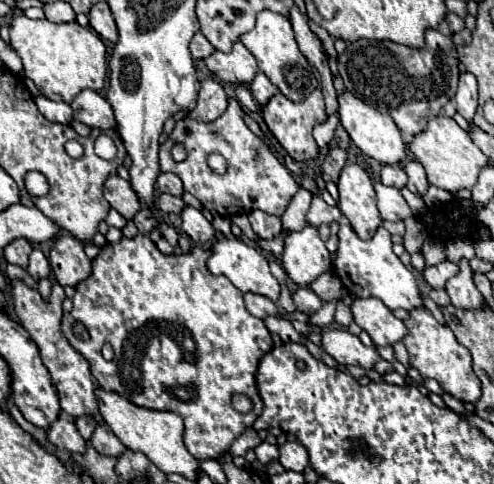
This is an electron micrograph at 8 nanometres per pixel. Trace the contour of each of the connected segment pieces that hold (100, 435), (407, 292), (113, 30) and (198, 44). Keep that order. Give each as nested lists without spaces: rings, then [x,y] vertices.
[[[101,420],[93,432],[93,438],[91,438],[91,444],[101,452],[101,454],[107,454],[107,456],[119,456],[123,454],[127,448],[123,446],[123,442],[107,428],[107,424]]]
[[[343,218],[337,238],[339,238],[339,246],[335,252],[333,270],[339,276],[339,280],[343,282],[343,286],[347,288],[347,292],[351,292],[353,296],[359,296],[359,298],[375,296],[391,310],[395,310],[395,308],[413,310],[423,304],[415,276],[401,264],[401,260],[391,250],[391,234],[387,228],[379,226],[375,236],[365,242],[361,238],[357,238],[357,234],[349,226],[349,222]]]
[[[97,2],[91,12],[89,12],[89,24],[91,28],[105,40],[115,42],[117,40],[117,26],[115,20],[111,16],[111,10],[107,6],[107,2]]]
[[[197,32],[197,34],[191,38],[191,42],[189,42],[189,50],[191,50],[191,56],[197,58],[197,60],[207,58],[211,52],[215,52],[215,48],[211,46],[211,42],[209,42],[201,32]]]

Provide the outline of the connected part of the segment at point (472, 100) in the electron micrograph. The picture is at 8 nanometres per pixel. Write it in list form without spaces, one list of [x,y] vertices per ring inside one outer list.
[[[463,72],[459,76],[455,102],[457,102],[457,112],[467,122],[471,122],[475,116],[475,110],[477,110],[477,78],[473,78],[473,74]]]

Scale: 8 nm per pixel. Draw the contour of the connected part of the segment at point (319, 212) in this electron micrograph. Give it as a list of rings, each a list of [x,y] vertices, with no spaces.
[[[313,196],[311,208],[307,212],[307,222],[313,226],[331,224],[333,220],[341,218],[341,210],[337,206],[329,206],[321,196]]]

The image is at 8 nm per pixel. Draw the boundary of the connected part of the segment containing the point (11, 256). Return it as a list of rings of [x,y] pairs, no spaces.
[[[25,238],[13,240],[9,246],[5,246],[5,258],[9,264],[17,264],[21,268],[27,268],[27,258],[31,252],[31,244]]]

